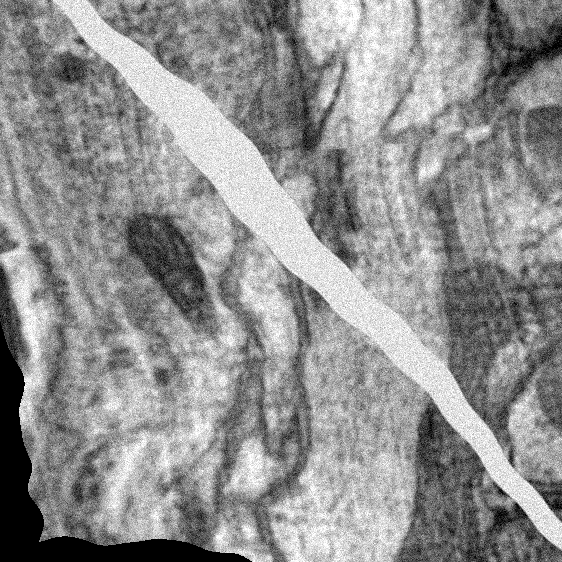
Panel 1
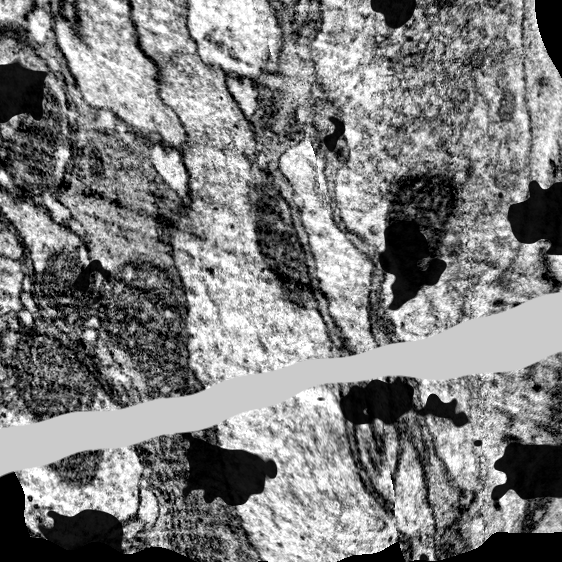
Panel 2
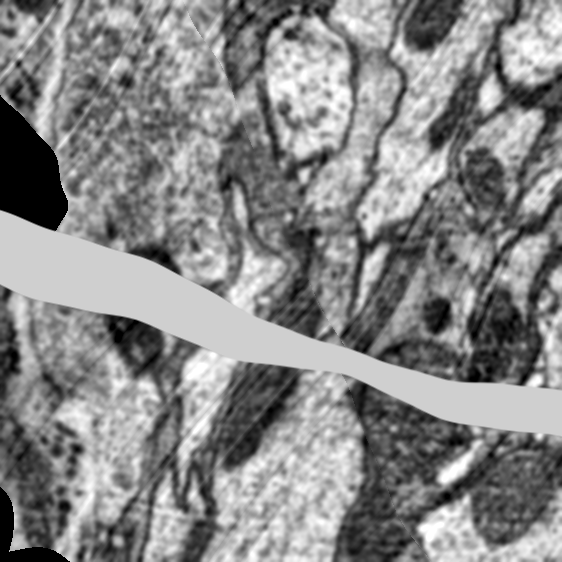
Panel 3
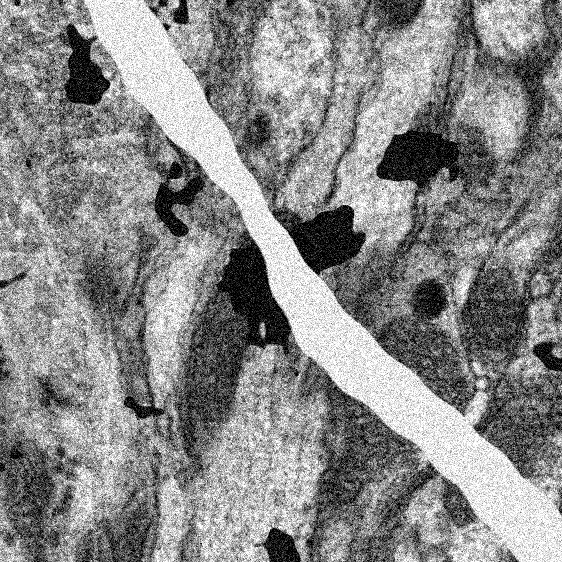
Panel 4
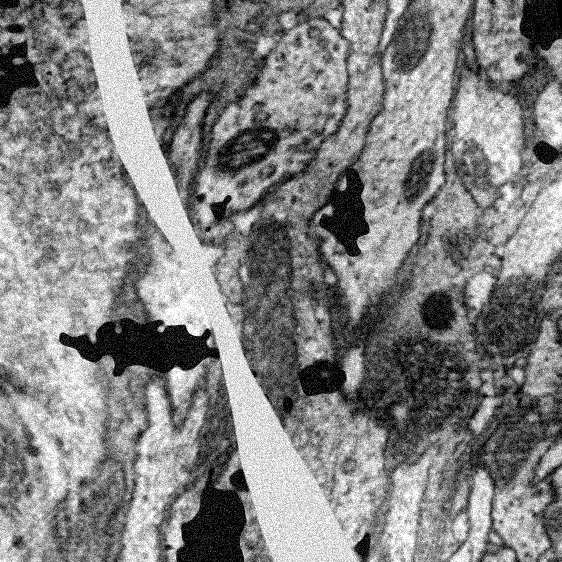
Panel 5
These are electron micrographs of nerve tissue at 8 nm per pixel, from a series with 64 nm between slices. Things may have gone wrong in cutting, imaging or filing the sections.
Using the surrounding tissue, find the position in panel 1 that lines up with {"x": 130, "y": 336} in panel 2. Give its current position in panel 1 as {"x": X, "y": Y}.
{"x": 495, "y": 333}

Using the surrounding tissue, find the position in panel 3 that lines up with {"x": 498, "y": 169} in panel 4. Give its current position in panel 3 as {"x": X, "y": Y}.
{"x": 499, "y": 174}

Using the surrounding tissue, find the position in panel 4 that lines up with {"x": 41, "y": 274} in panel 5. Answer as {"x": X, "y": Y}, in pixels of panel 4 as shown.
{"x": 61, "y": 244}

